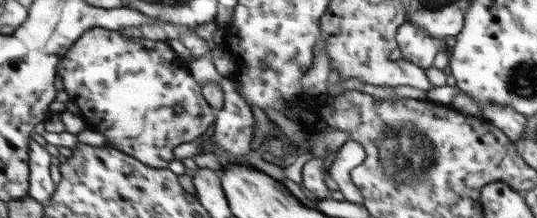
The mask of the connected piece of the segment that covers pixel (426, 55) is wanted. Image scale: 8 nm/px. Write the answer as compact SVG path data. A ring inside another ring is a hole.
M407 21L397 32L398 47L406 61L414 62L423 70L433 66L438 50L445 47L443 40L434 39L423 29Z

